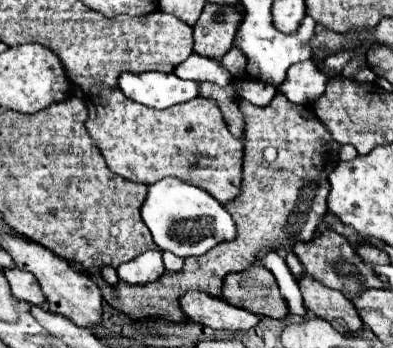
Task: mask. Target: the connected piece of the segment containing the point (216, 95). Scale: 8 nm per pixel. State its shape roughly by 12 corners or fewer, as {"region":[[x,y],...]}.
{"region":[[198,83],[198,95],[218,103],[228,131],[246,141],[236,85]]}

